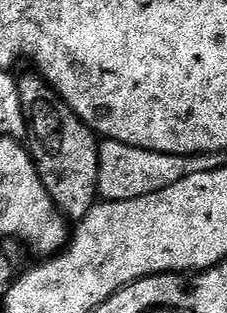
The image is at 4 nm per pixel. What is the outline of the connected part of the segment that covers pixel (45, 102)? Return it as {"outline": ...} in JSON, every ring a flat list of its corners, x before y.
{"outline":[[38,74,20,78,18,84,19,99,29,116,29,131,32,134,29,150,41,181,55,206,68,220,83,219,91,212,99,195,100,140,62,99,47,99,53,95,52,88]]}

